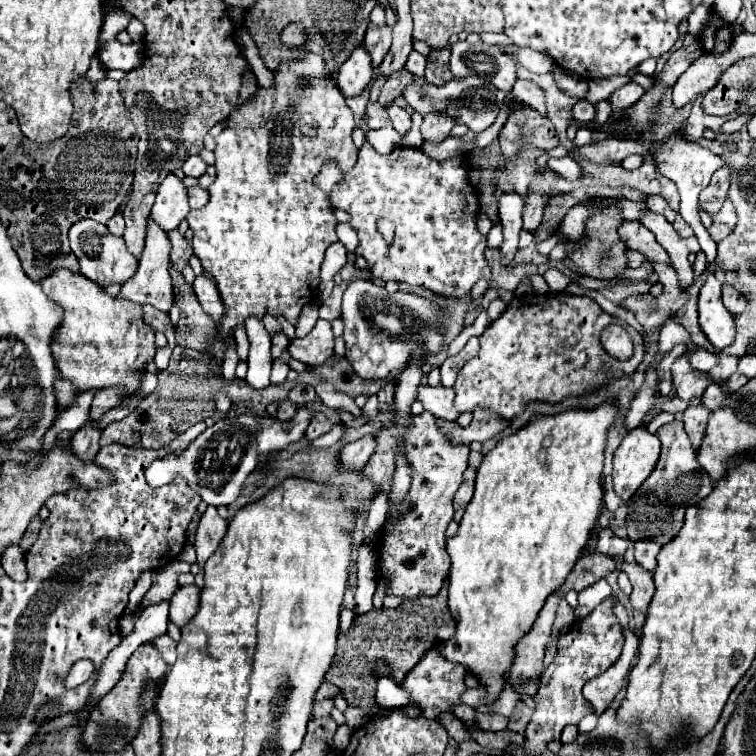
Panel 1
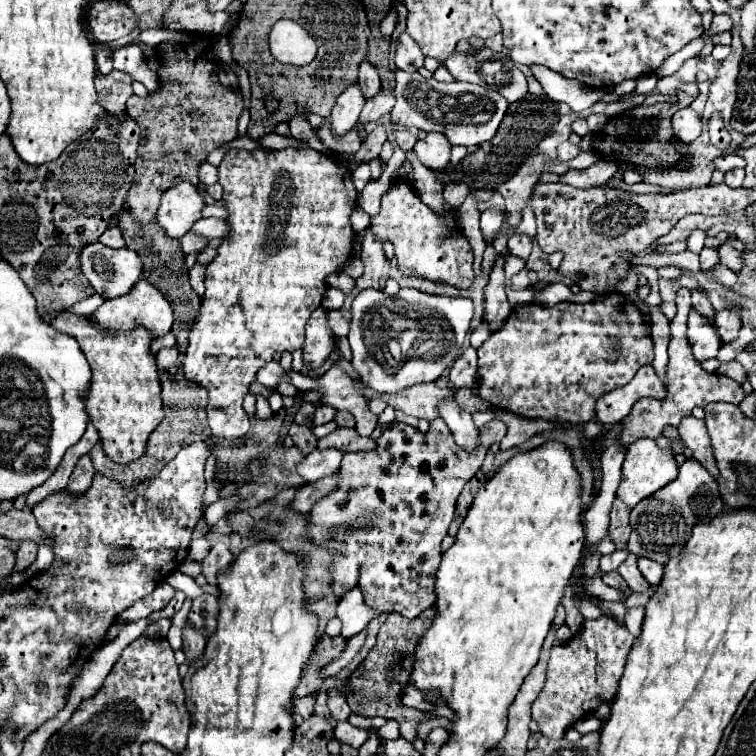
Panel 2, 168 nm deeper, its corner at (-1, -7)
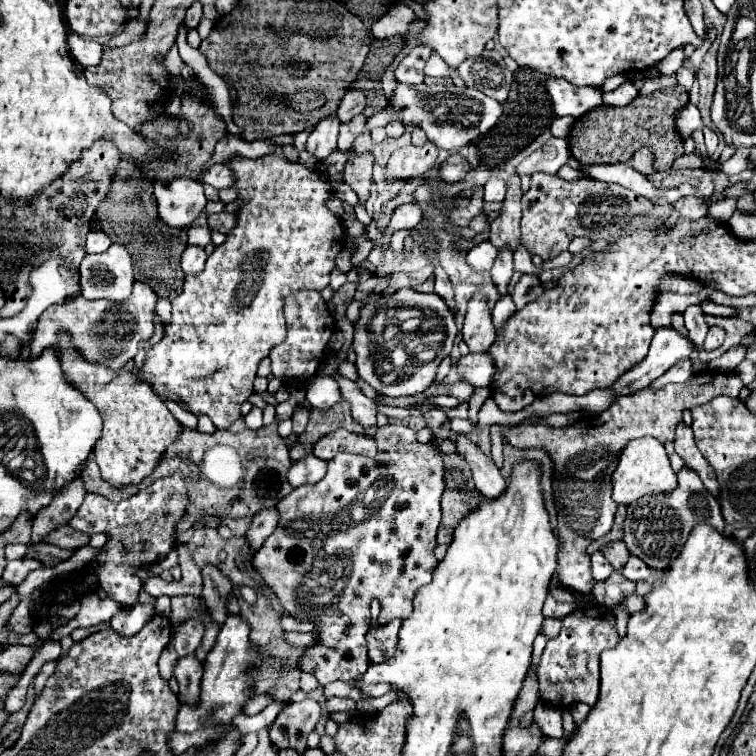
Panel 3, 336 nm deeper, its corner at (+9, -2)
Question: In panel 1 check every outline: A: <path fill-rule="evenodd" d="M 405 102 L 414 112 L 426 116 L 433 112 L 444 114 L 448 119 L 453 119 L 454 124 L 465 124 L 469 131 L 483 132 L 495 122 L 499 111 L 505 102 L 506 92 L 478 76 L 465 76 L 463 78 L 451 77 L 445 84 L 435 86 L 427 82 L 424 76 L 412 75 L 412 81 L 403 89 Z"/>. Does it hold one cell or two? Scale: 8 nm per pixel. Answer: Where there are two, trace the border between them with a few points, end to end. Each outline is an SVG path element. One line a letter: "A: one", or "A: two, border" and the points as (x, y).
A: one

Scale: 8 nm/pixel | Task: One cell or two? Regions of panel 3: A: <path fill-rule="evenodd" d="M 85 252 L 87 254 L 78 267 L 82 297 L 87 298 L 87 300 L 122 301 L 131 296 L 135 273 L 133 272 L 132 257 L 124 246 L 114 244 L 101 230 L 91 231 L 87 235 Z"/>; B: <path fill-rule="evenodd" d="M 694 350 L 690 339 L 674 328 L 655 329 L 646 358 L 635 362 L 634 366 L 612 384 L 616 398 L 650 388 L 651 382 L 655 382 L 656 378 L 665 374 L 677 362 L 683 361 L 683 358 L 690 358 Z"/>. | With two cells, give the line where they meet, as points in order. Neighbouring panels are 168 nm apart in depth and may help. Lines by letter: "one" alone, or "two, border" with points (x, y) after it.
A: two, border (112, 242), (99, 253), (87, 253)
B: one

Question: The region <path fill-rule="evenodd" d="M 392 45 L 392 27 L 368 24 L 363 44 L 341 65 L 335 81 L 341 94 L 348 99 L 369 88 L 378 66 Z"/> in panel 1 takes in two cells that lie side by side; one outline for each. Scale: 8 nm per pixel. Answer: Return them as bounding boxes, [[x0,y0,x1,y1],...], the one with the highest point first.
[[362,24,392,71],[335,46,376,99]]

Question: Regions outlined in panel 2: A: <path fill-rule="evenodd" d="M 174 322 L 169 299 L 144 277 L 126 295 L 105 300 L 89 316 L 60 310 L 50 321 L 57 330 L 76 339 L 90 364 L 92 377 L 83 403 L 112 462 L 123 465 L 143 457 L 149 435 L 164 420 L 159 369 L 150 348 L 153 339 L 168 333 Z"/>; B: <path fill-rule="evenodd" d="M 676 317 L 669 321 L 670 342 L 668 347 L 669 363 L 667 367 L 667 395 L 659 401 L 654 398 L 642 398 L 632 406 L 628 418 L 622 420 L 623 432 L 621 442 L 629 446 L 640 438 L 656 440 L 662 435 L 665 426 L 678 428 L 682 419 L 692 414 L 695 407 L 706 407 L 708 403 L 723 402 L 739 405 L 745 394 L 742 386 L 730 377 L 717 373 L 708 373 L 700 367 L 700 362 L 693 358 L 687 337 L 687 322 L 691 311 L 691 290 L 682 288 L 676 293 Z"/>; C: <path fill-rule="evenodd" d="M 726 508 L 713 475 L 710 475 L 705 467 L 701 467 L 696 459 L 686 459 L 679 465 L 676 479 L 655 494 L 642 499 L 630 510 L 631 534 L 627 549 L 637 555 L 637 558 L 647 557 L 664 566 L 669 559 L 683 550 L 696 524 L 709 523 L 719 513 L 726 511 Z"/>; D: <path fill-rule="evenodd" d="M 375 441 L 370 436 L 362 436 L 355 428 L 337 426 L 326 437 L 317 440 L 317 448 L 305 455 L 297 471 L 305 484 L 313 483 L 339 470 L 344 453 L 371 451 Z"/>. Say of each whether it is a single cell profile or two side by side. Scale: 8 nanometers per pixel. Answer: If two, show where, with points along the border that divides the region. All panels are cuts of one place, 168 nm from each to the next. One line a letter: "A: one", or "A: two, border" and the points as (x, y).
A: two, border (89, 316), (99, 327), (109, 330), (121, 331), (142, 325), (153, 338)
B: one
C: one
D: two, border (317, 448), (334, 447), (344, 452)

